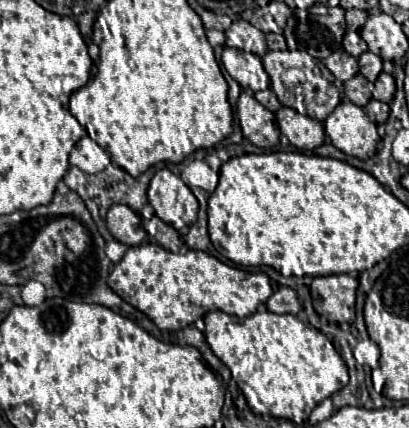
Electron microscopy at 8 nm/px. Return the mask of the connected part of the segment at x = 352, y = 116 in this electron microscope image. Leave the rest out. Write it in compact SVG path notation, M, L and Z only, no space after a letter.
M342 100L324 122L326 136L344 154L366 160L374 156L380 136L364 108Z

